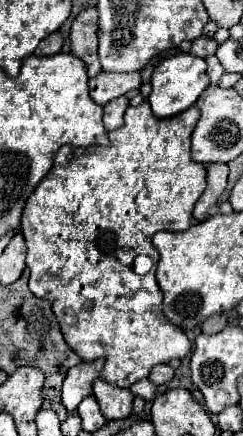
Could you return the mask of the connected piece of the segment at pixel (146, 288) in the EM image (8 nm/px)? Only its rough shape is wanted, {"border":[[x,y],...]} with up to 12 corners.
{"border":[[129,107],[29,197],[31,293],[117,387],[191,353],[157,231],[207,171],[199,109]]}

